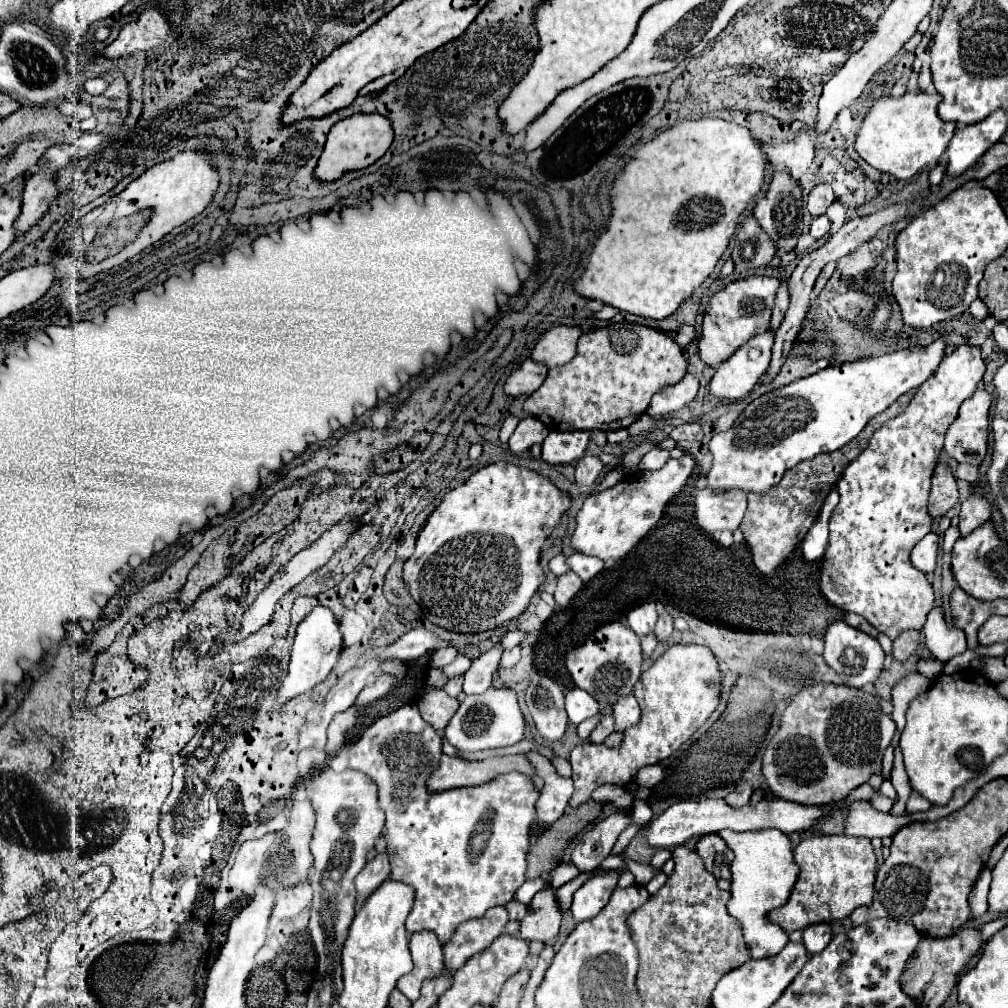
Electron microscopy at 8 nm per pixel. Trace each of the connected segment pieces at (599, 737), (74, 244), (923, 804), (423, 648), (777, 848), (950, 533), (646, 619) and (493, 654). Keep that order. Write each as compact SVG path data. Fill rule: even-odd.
M606 707L604 711L606 711L606 717L596 725L596 729L594 729L592 735L590 735L590 741L592 741L592 743L604 743L604 739L606 739L610 733L614 733L614 719L610 717L610 715L612 715L612 707Z
M206 147L190 149L190 151L180 151L172 159L162 161L162 163L146 169L138 179L128 183L124 191L120 191L118 195L110 197L104 205L92 209L86 217L82 217L78 221L70 221L66 225L66 229L58 235L60 251L72 255L72 257L58 259L60 265L56 265L56 269L58 269L60 279L64 279L64 277L68 277L72 281L88 279L88 277L92 277L92 275L96 275L100 271L108 271L114 265L120 265L126 259L138 255L148 245L160 241L174 227L178 227L182 223L194 219L196 215L200 215L212 203L218 187L220 187L220 171L212 163L212 153ZM144 207L152 209L152 217L150 217L150 223L140 231L140 235L128 247L124 247L120 253L116 253L116 255L112 255L112 257L108 257L104 261L98 261L98 263L88 263L86 251L88 251L88 245L94 241L96 233L100 229L108 227L114 219L120 219L124 215L132 215L134 211L144 209Z
M912 790L910 794L910 813L926 811L932 807L932 803L924 799L916 791Z
M416 627L406 631L402 637L398 637L392 645L386 647L384 657L396 657L396 659L404 659L404 661L414 661L418 657L422 657L428 651L434 651L438 647L448 645L446 641L440 641L436 635L432 635L428 629L424 627Z
M722 829L718 831L718 835L728 843L728 847L736 855L732 863L732 899L728 901L728 913L732 913L732 917L740 921L744 941L752 959L778 955L788 943L788 935L782 931L780 925L770 923L766 915L770 909L782 907L788 901L788 895L798 877L798 865L792 857L790 839L776 829L744 833Z
M950 527L950 529L944 533L942 551L944 551L944 553L950 553L950 551L952 551L952 547L954 547L954 543L958 541L958 537L960 537L960 533L958 533L958 527Z
M654 603L638 605L636 609L632 609L632 611L628 613L630 629L632 629L638 637L652 633L652 631L654 631L654 625L656 625L656 619L658 619L658 611L656 611L656 605L654 605Z
M494 645L472 661L472 667L464 673L464 693L484 693L492 685L492 675L498 671L502 647Z

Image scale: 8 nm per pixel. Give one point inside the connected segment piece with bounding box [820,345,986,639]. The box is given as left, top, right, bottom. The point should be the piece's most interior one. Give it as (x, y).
(882, 514)

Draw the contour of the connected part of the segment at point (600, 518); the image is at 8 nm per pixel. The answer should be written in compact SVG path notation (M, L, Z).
M684 453L680 459L668 459L662 469L642 471L600 493L590 493L578 511L578 525L572 537L572 547L578 553L598 559L624 557L664 515L668 501L680 493L694 471L694 459Z

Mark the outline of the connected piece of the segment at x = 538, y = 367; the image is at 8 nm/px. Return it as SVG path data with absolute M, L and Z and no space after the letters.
M526 359L504 383L504 393L510 397L528 397L544 383L546 373L548 369L542 363Z

